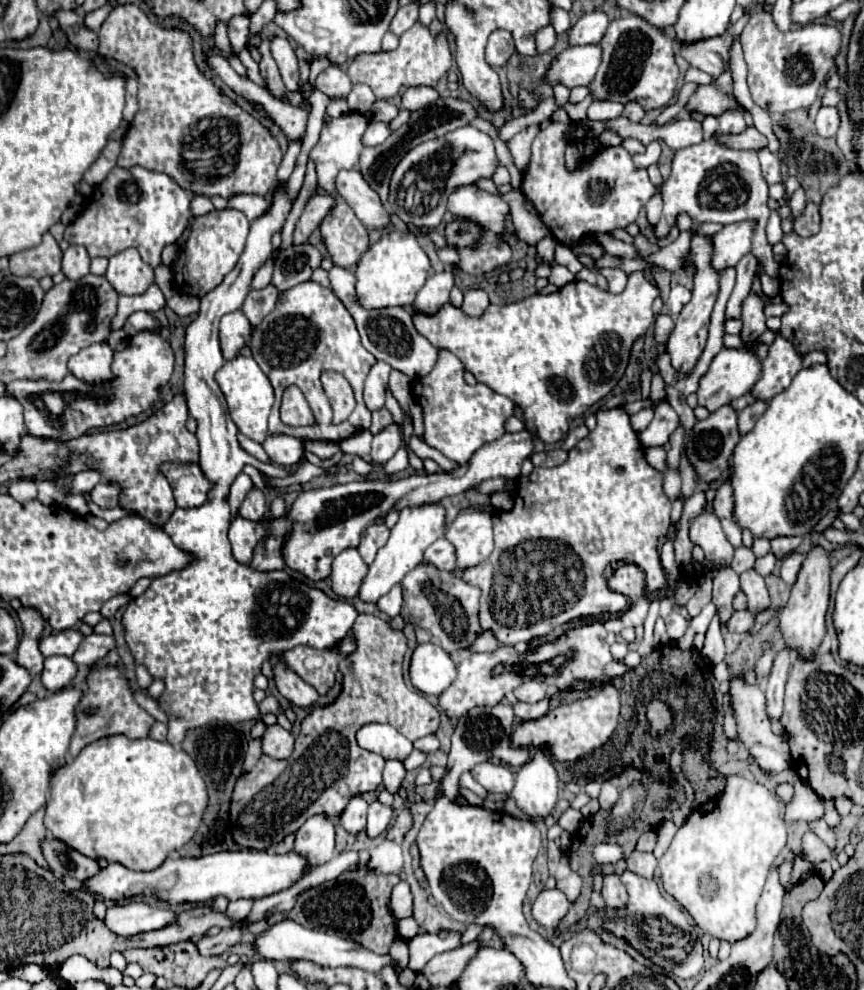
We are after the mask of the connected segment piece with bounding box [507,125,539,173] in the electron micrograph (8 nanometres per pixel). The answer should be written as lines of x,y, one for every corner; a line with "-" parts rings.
533,125
533,127
527,127
525,131
517,133
507,145
509,145
509,151
513,155
513,161
515,161
515,167
523,173
527,167
529,167
529,161
531,161
531,141
535,139
535,133
539,131
539,125

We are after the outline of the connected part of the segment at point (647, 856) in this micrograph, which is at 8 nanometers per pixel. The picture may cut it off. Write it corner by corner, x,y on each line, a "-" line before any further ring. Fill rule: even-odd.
633,851
629,857
627,857
627,869
645,877
645,879
653,879
653,873
655,873
655,867
657,867
657,859
653,853
641,853
641,851

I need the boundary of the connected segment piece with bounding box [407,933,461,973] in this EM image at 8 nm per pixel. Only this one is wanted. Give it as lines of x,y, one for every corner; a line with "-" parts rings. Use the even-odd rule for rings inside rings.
453,933
449,935
447,939
441,939
437,935
417,935
409,941
409,951
411,951
411,959
409,959
409,969
411,971
421,971
423,965
437,953
443,953
443,951
449,951
453,949
457,943
459,943
461,935
459,933

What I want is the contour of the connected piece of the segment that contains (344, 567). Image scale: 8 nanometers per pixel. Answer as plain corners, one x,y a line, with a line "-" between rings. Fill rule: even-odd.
345,549
333,561
331,587
339,597
353,599
361,587
363,577
367,575
367,565
361,559
357,549

